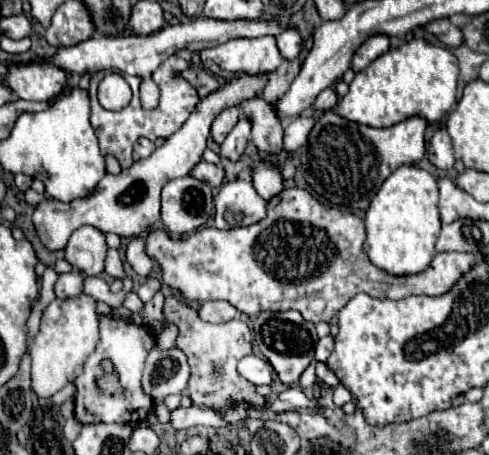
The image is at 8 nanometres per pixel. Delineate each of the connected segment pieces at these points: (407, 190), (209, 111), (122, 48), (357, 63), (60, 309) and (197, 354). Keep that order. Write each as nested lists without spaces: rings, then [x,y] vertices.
[[[403,165],[393,171],[367,209],[365,251],[369,259],[391,275],[411,275],[423,271],[435,255],[435,241],[441,231],[437,201],[437,181],[431,173],[417,165]]]
[[[267,73],[237,75],[235,79],[227,81],[225,85],[221,85],[219,89],[203,97],[193,109],[193,113],[189,115],[189,119],[185,121],[185,125],[177,133],[173,133],[173,137],[169,137],[161,147],[157,147],[147,159],[135,161],[129,169],[123,169],[119,175],[107,173],[99,181],[99,185],[93,189],[93,193],[89,193],[87,197],[73,199],[69,203],[61,203],[57,199],[43,199],[33,211],[33,225],[43,245],[51,251],[65,249],[71,233],[83,225],[91,225],[99,229],[101,233],[115,233],[123,239],[133,239],[151,231],[153,225],[161,219],[159,215],[161,189],[169,181],[189,175],[193,167],[201,161],[203,151],[207,147],[207,135],[209,135],[209,127],[213,119],[231,105],[241,107],[243,101],[263,95],[263,89],[267,87],[267,83],[269,83]]]
[[[197,17],[189,23],[177,23],[177,25],[167,25],[159,29],[157,33],[139,37],[139,35],[129,35],[129,37],[107,37],[95,33],[91,39],[75,45],[75,47],[65,47],[59,49],[57,55],[51,59],[53,65],[67,69],[71,73],[97,73],[103,69],[117,69],[127,75],[137,75],[142,78],[140,85],[140,101],[144,109],[153,109],[159,103],[160,90],[151,78],[151,73],[175,51],[189,49],[189,51],[203,51],[209,47],[217,47],[229,39],[235,37],[263,37],[263,35],[279,35],[281,31],[289,29],[293,25],[281,23],[277,19],[233,19],[233,21],[221,21],[221,19],[209,19],[209,17]]]
[[[371,35],[367,37],[361,47],[355,51],[351,67],[355,71],[365,69],[365,65],[369,65],[369,61],[373,61],[373,57],[379,57],[381,53],[385,53],[385,49],[389,49],[389,37],[387,35]]]
[[[81,293],[73,299],[55,299],[47,305],[41,317],[39,333],[29,345],[31,353],[31,389],[37,397],[51,397],[61,391],[67,383],[73,383],[83,371],[87,355],[99,341],[95,299]]]
[[[173,295],[165,299],[163,315],[165,315],[165,321],[161,323],[161,327],[167,327],[169,323],[173,323],[179,329],[175,347],[185,353],[189,367],[191,367],[187,391],[189,391],[193,405],[197,405],[201,409],[211,409],[217,415],[221,415],[223,411],[229,411],[229,409],[237,409],[237,403],[247,403],[251,407],[265,407],[267,401],[255,391],[255,385],[245,381],[237,371],[237,363],[245,355],[253,353],[251,329],[243,321],[233,319],[223,325],[205,323],[205,321],[201,321],[197,309],[189,307],[187,301],[181,301]]]

